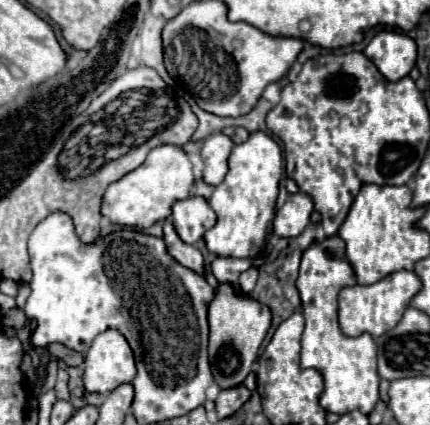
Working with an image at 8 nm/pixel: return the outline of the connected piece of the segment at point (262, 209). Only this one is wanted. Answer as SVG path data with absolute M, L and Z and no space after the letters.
M256 131L248 141L236 145L230 153L230 169L220 185L216 185L210 207L218 215L216 225L204 233L204 241L210 253L216 257L246 259L260 253L268 223L274 217L278 183L282 177L282 151L280 145L262 131Z

